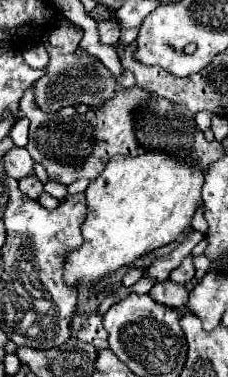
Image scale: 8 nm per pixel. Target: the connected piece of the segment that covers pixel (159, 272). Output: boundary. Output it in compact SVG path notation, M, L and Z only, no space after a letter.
M191 232L185 236L185 240L169 254L157 258L151 262L151 266L145 268L143 276L149 278L149 280L155 280L155 282L163 282L169 278L169 274L185 260L185 256L191 254L191 250L203 240L203 234L201 232Z

